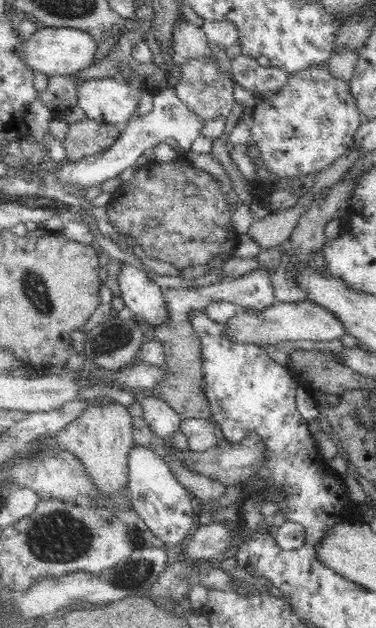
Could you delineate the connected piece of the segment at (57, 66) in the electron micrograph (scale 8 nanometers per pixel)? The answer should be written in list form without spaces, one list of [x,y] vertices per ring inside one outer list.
[[[39,27],[29,40],[21,46],[22,59],[32,71],[41,72],[49,76],[72,76],[79,71],[94,65],[98,39],[89,31],[75,28]]]

